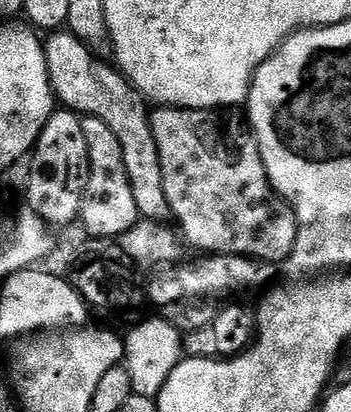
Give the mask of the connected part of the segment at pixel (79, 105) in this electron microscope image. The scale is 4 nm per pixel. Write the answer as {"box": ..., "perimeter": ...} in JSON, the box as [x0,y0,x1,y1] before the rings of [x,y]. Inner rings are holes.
{"box":[44,30,171,221],"perimeter":[[[54,30],[47,36],[50,37],[45,37],[44,47],[55,101],[63,109],[108,122],[120,142],[120,150],[124,150],[124,166],[128,170],[128,182],[132,182],[132,198],[136,198],[139,217],[165,221],[171,211],[162,189],[160,154],[152,134],[147,101],[117,67],[109,68],[104,61],[97,60],[95,49],[73,32]]]}

